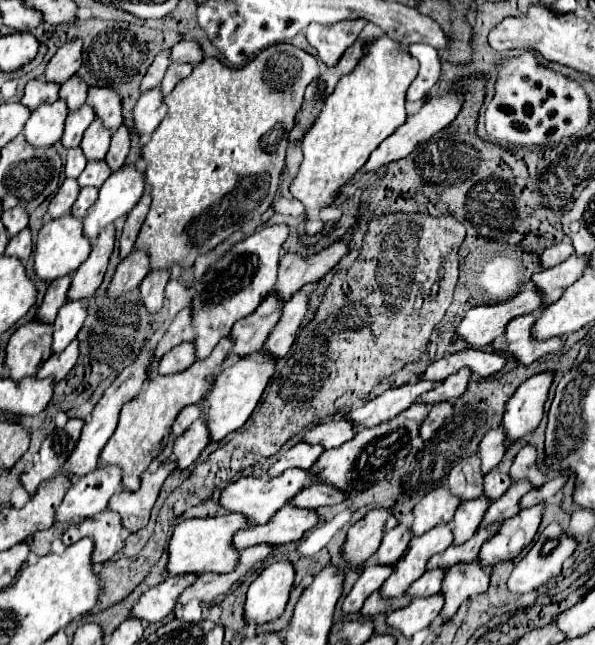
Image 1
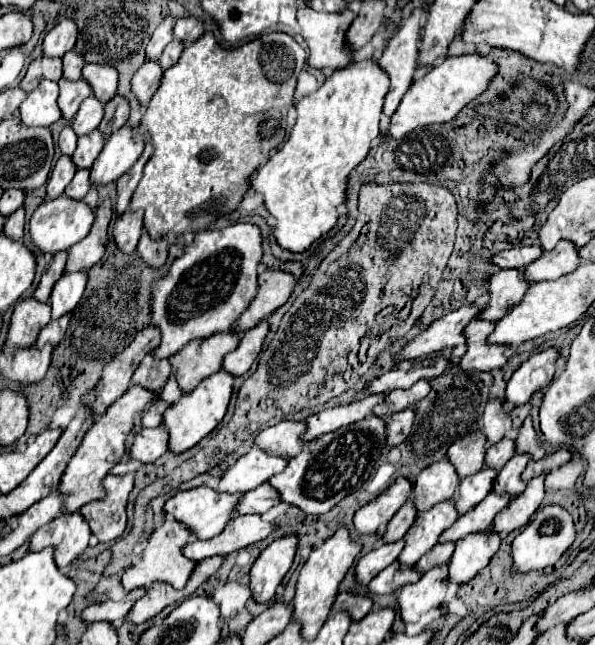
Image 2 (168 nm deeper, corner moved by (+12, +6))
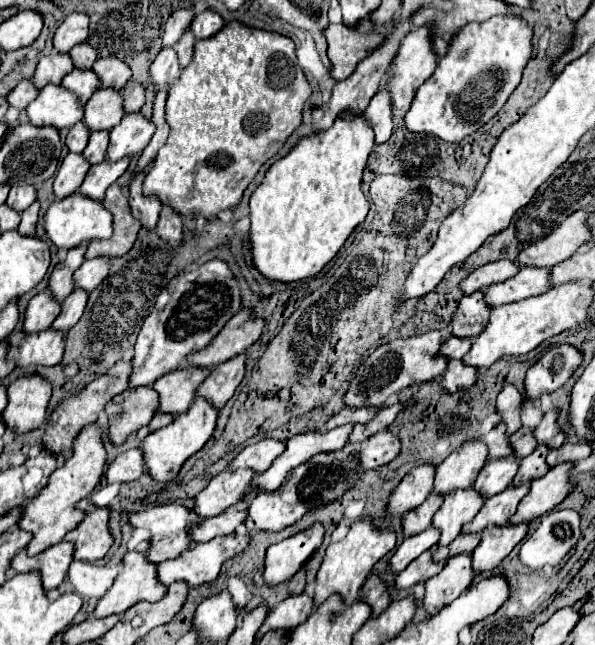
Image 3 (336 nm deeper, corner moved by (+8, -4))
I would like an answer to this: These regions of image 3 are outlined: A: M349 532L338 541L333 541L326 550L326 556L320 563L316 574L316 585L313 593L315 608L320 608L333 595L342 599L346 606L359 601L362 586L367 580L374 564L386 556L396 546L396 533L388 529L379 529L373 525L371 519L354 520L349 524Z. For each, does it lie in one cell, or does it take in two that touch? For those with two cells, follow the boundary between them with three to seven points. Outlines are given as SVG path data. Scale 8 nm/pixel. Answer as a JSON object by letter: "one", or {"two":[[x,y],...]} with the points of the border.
{"A":"one"}

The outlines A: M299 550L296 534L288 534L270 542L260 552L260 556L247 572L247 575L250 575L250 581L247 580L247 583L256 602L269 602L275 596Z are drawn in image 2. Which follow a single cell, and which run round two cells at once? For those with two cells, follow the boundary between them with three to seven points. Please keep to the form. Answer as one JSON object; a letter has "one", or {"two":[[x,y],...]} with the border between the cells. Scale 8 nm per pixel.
{"A":"one"}

